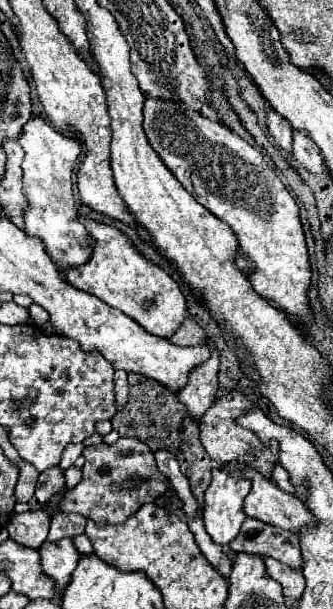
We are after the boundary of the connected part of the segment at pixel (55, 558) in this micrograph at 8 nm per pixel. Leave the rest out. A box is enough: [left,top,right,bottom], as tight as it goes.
[38,538,80,592]

